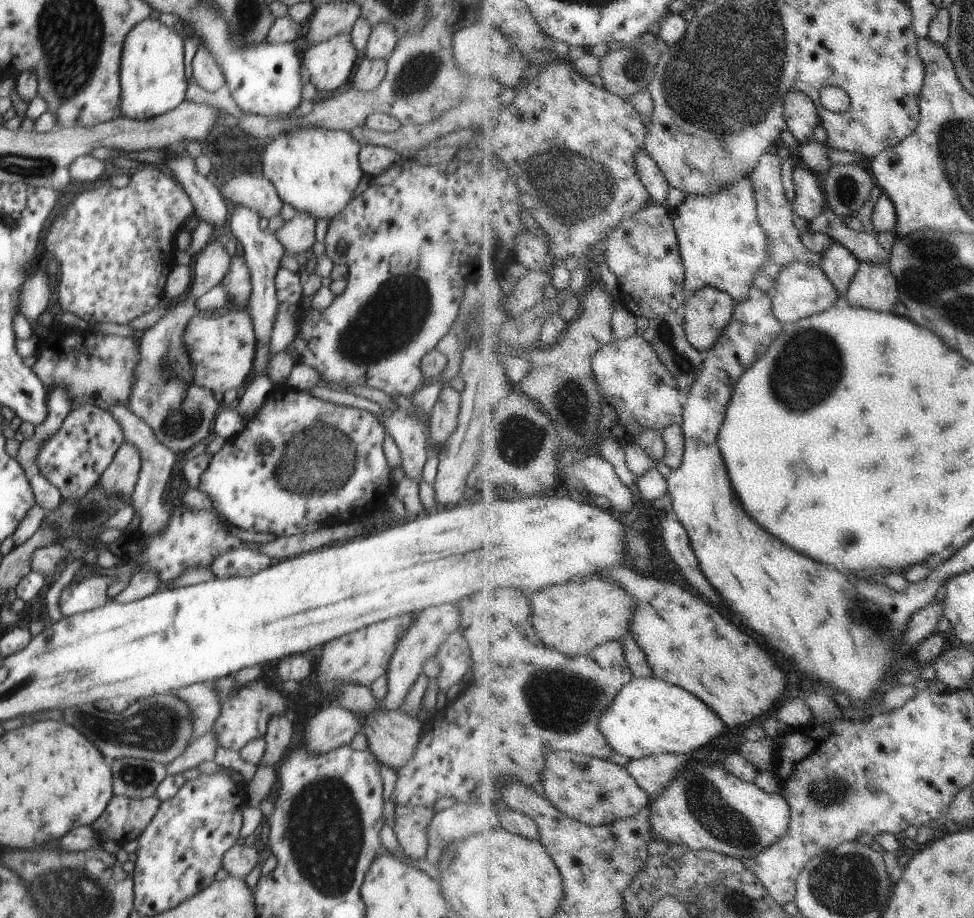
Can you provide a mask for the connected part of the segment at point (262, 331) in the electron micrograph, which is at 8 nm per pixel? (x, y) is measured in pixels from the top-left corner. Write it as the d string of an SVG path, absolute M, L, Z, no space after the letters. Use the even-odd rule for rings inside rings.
M239 206L234 209L230 216L231 236L236 237L240 246L240 252L244 255L244 262L250 270L250 282L252 282L252 294L249 298L249 304L246 306L252 318L255 332L254 340L257 341L257 351L254 352L255 361L253 362L252 375L268 375L268 364L270 364L270 338L272 338L272 329L276 320L276 314L280 304L276 298L276 286L274 286L274 276L280 267L280 260L284 256L285 249L276 237L267 231L262 231L258 225L260 216L258 212L250 210L248 206Z

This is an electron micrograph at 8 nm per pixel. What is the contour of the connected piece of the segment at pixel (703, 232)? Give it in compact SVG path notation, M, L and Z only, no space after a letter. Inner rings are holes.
M754 172L718 194L688 193L680 206L670 208L687 268L686 292L690 298L708 286L729 292L738 303L755 294L754 280L770 262L772 240L759 217L752 176Z

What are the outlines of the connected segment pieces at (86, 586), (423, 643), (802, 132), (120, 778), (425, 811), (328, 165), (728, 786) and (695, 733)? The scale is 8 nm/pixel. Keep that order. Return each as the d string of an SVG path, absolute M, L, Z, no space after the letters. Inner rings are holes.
M96 574L71 582L60 594L60 612L64 616L98 608L108 602L108 586L116 580L114 574Z
M456 604L434 606L434 608L422 610L418 614L418 624L414 624L414 628L410 628L410 632L402 636L396 650L394 650L394 654L392 654L392 658L390 658L390 662L388 662L385 675L388 694L386 694L386 698L379 700L380 706L384 710L398 711L398 708L404 704L404 698L410 692L416 678L420 676L420 672L423 672L422 668L425 662L437 654L442 642L448 638L450 632L454 632L458 628L458 624L460 624L460 612L458 612Z
M794 90L786 97L785 116L789 130L801 144L810 142L816 128L824 123L815 100L802 90Z
M115 759L109 765L114 777L114 794L131 799L151 797L167 775L162 763L142 759Z
M396 805L394 829L402 852L407 858L426 858L428 824L432 822L434 806L404 807Z
M312 128L312 130L292 130L284 136L278 134L278 138L270 141L262 153L262 175L273 181L278 196L284 204L290 204L297 212L306 212L315 219L334 220L340 216L346 206L355 198L354 190L364 178L364 172L360 168L359 150L362 146L352 138L352 134L346 130L324 130L324 128Z
M694 758L678 780L653 799L649 807L656 840L665 840L670 846L690 846L694 850L710 849L740 860L756 860L762 852L776 846L792 826L793 810L786 796L768 793L753 782L738 778L722 765L702 764Z
M635 676L620 692L614 706L602 716L600 726L614 750L632 760L662 753L694 755L726 732L724 720L702 698L660 676Z

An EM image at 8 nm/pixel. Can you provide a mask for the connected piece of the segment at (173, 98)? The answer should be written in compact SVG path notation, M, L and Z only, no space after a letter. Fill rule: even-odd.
M159 19L140 21L124 38L119 81L122 117L151 120L176 108L185 100L188 88L184 72L184 35L169 29Z

